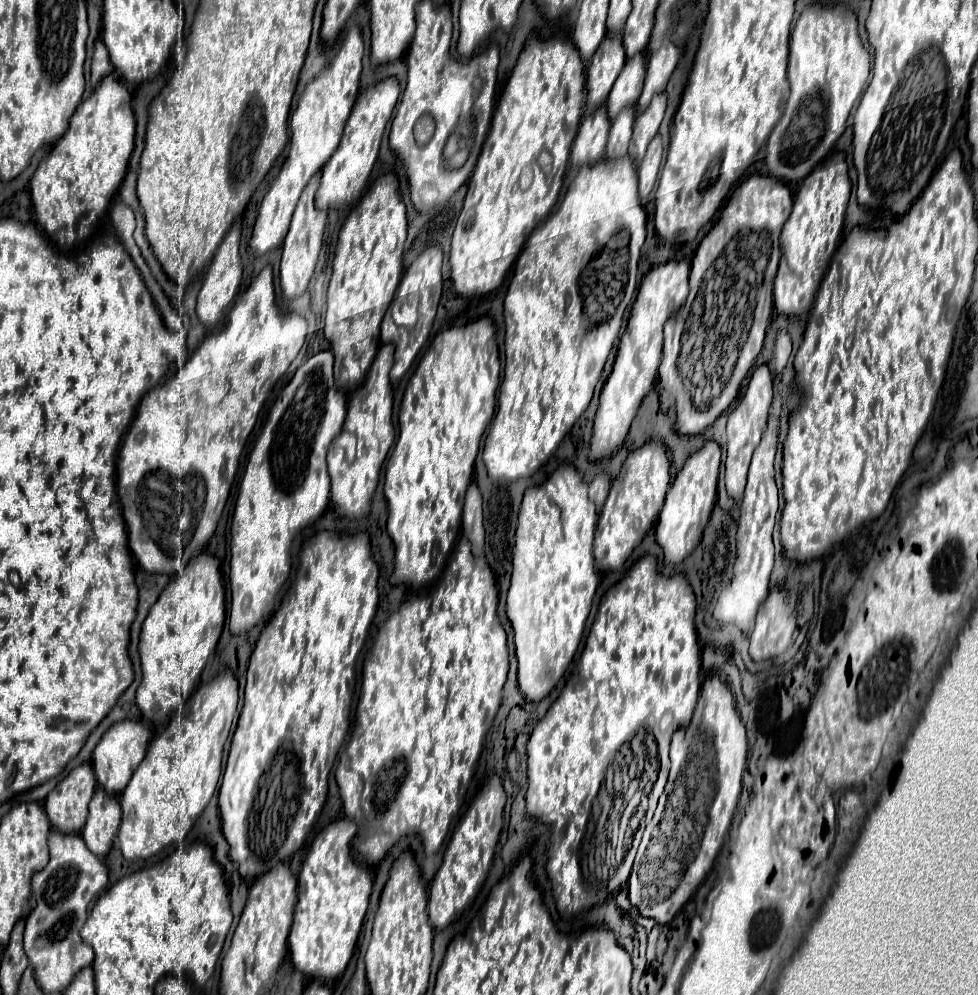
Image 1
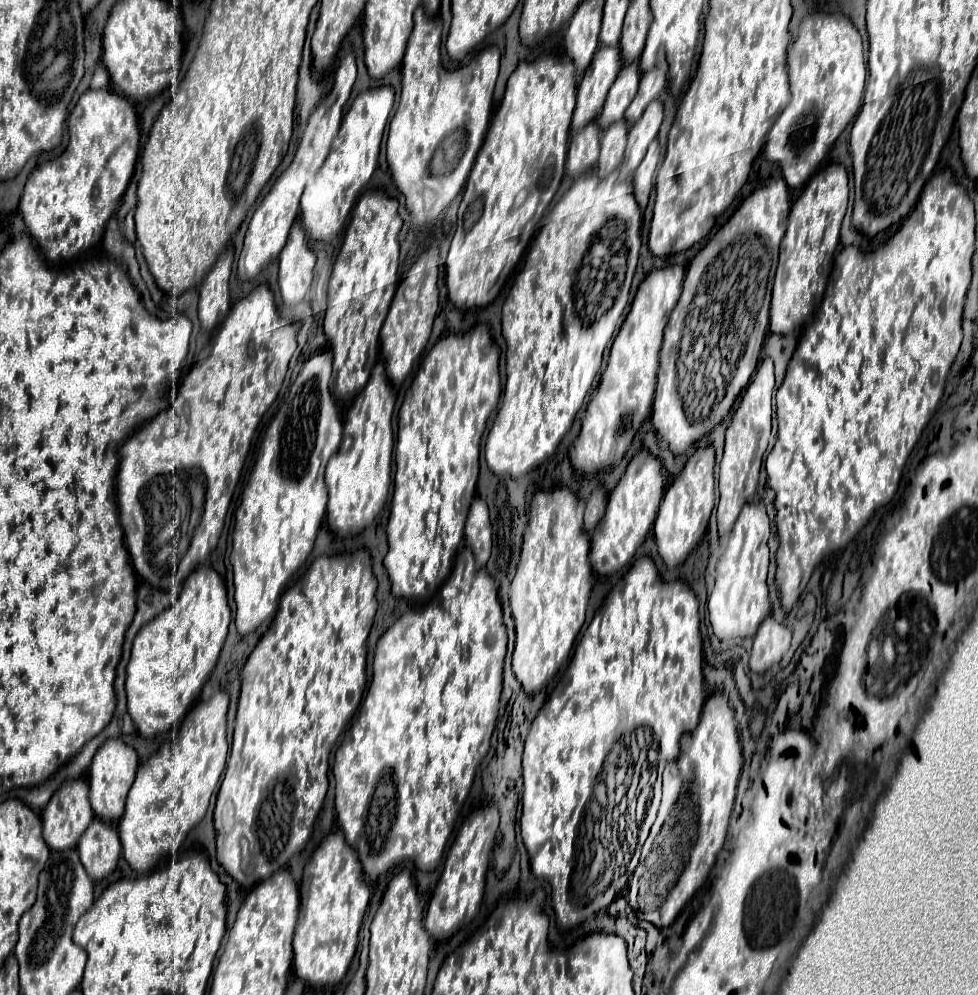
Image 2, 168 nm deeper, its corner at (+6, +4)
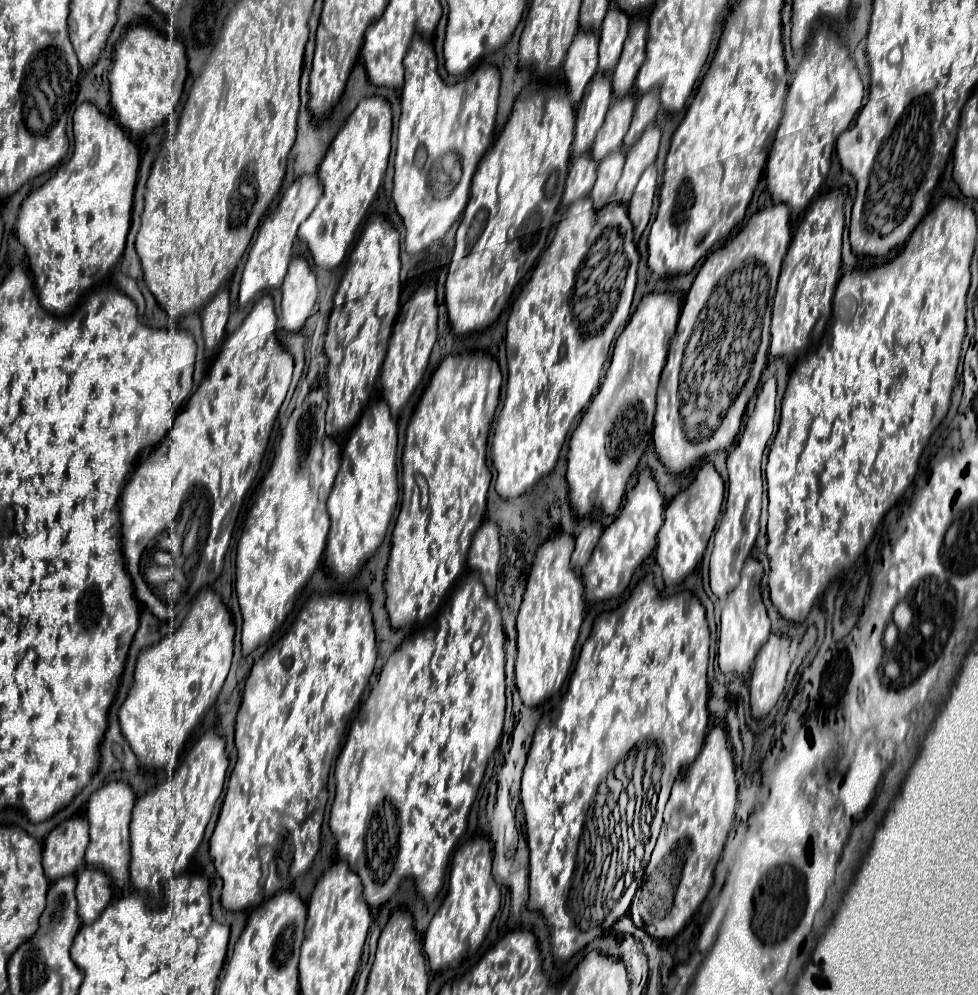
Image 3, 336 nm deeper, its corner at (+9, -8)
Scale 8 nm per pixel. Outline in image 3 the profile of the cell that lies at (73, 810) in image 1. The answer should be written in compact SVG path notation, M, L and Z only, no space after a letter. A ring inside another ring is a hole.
M74 816L56 826L44 840L42 864L48 880L56 882L64 876L74 876L84 866L88 842L88 822L84 818Z

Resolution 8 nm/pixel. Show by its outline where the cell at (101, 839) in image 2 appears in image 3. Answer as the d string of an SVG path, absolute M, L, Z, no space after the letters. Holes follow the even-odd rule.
M84 866L76 874L76 900L78 900L78 918L80 924L90 924L104 912L112 898L112 886L104 872Z

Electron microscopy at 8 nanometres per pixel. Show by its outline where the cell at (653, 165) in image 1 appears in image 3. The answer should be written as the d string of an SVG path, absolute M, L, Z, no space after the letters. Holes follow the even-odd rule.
M648 166L640 178L636 190L634 190L630 204L628 204L628 216L634 224L634 238L636 240L640 240L644 228L650 222L652 206L654 206L654 194L656 194L656 166Z

